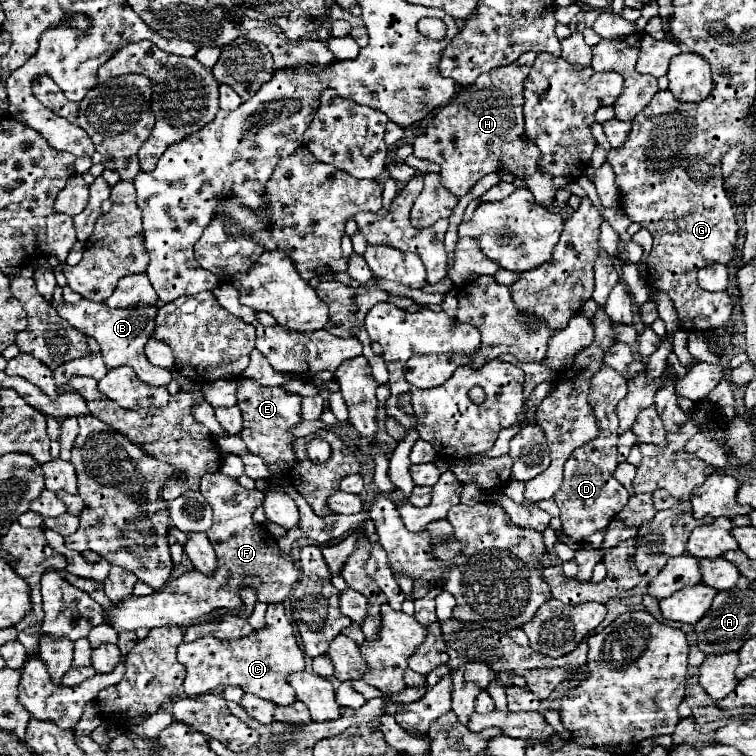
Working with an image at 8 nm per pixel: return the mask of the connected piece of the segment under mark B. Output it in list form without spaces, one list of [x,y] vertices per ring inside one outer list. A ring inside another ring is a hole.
[[[80,300],[76,304],[56,304],[52,302],[52,308],[56,308],[58,316],[62,316],[72,328],[80,330],[86,336],[92,336],[100,348],[102,348],[102,356],[104,356],[104,364],[108,368],[116,368],[116,366],[132,366],[134,372],[138,374],[138,378],[144,384],[152,384],[152,386],[166,386],[172,380],[172,372],[156,368],[148,362],[146,354],[144,354],[144,344],[146,340],[152,338],[152,332],[156,328],[156,312],[158,312],[158,304],[138,304],[132,308],[108,308],[104,302],[92,302],[92,300]]]

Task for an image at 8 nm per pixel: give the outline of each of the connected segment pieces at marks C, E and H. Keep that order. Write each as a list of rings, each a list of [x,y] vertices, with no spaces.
[[[268,604],[264,628],[254,630],[246,638],[218,640],[214,636],[204,636],[196,642],[182,642],[178,646],[178,660],[186,668],[186,680],[182,684],[186,696],[208,694],[218,686],[238,686],[244,692],[270,700],[278,706],[290,706],[296,702],[292,686],[286,678],[294,672],[302,672],[306,666],[292,622],[288,620],[282,604]]]
[[[242,380],[238,384],[238,406],[244,416],[244,430],[240,432],[240,438],[246,442],[248,450],[258,454],[276,476],[286,476],[296,466],[292,450],[294,438],[290,430],[302,422],[300,400],[302,398],[298,394],[288,394],[280,386],[262,388],[254,380]]]
[[[524,52],[514,64],[486,72],[470,86],[458,86],[448,106],[440,108],[430,126],[416,138],[414,156],[438,164],[444,188],[456,198],[468,194],[490,172],[510,172],[526,182],[540,206],[552,208],[556,198],[552,176],[540,172],[540,150],[524,136],[522,84],[534,60],[536,52]]]

